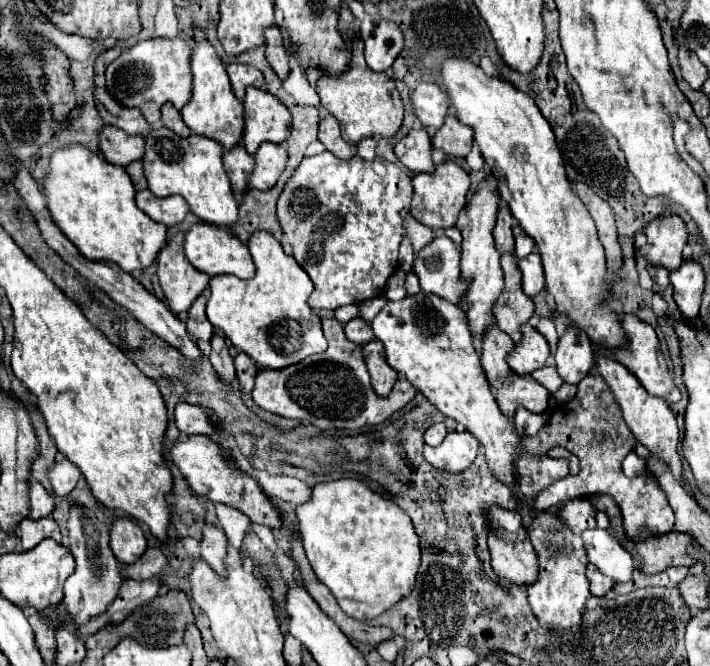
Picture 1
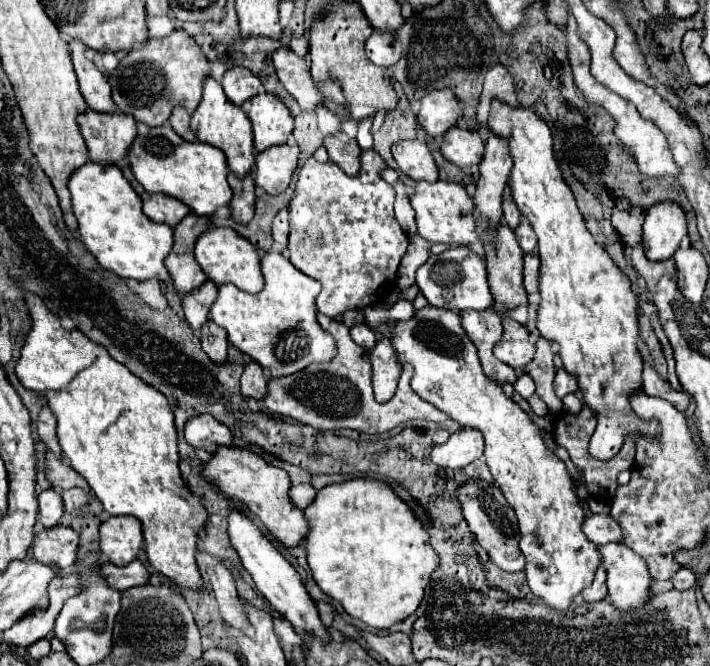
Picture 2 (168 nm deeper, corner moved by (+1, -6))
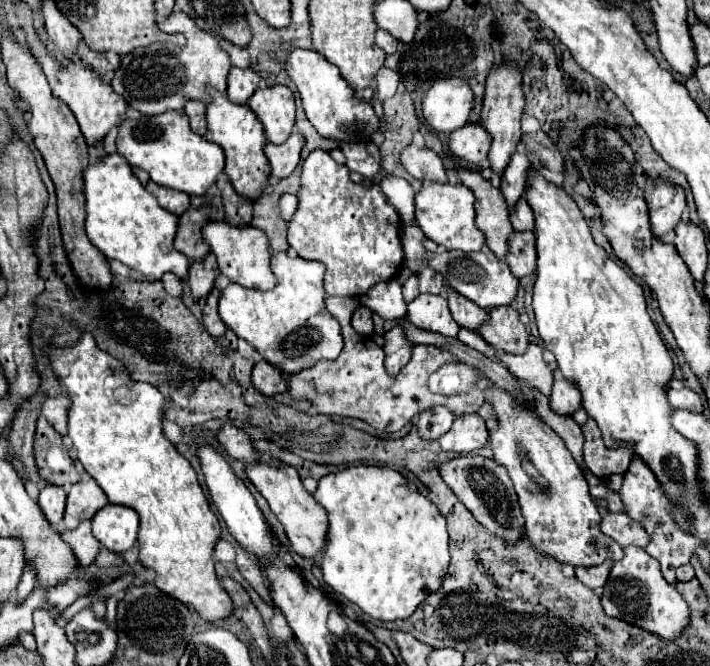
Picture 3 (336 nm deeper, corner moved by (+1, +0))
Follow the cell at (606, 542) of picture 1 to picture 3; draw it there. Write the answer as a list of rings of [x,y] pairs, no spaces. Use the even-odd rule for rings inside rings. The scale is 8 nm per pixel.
[[[625,547],[625,555],[611,569],[611,575],[603,587],[601,605],[609,617],[623,619],[643,631],[649,631],[665,641],[675,641],[677,635],[689,627],[689,607],[675,585],[667,583],[661,575],[661,565],[645,549]]]

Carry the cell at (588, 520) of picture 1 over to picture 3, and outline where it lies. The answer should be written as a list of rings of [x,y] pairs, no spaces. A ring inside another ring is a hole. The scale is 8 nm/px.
[[[623,513],[605,515],[601,521],[601,531],[611,539],[615,539],[621,547],[627,547],[627,545],[647,547],[649,543],[649,535],[645,533],[645,529],[629,515],[623,515]]]

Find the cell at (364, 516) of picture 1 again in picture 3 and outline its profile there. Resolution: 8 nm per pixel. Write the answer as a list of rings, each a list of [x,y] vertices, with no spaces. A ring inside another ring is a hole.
[[[353,465],[321,477],[319,487],[313,493],[313,497],[327,511],[329,517],[327,545],[319,563],[325,583],[333,591],[355,603],[363,613],[381,621],[411,617],[415,609],[429,597],[429,593],[441,587],[451,559],[445,517],[419,491],[399,495],[397,489],[405,483],[407,479],[395,469]]]

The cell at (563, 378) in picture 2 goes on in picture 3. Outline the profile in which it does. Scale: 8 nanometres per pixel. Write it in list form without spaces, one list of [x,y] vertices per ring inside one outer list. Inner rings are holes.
[[[559,379],[553,385],[553,393],[549,397],[549,407],[557,415],[571,417],[577,409],[581,409],[581,393],[567,379]]]

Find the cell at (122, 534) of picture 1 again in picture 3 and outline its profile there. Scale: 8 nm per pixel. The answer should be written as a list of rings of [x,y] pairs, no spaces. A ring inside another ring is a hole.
[[[107,503],[105,507],[101,507],[101,511],[97,511],[91,523],[93,523],[93,535],[109,551],[125,553],[137,541],[139,515],[125,505]]]

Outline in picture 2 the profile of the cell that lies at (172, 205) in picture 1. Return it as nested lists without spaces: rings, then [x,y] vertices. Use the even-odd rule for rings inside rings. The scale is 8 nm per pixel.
[[[143,193],[141,199],[143,199],[143,213],[155,223],[167,223],[169,227],[175,227],[189,213],[187,205],[169,195]]]

